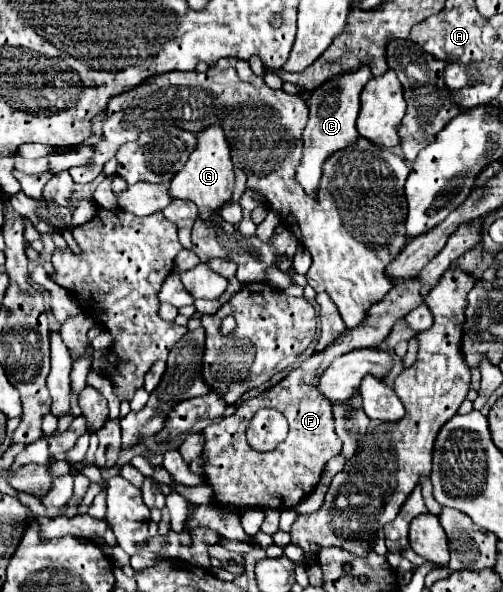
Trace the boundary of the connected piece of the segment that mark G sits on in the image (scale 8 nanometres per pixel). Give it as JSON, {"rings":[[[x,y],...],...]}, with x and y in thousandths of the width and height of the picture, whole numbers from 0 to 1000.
{"rings":[[[419,213],[392,226],[392,247],[380,257],[372,277],[352,291],[352,297],[340,304],[336,331],[352,338],[380,338],[396,351],[396,372],[416,375],[419,365],[427,365],[443,345],[459,341],[463,328],[463,277],[459,277],[459,250],[455,240],[439,220],[439,213]]]}

